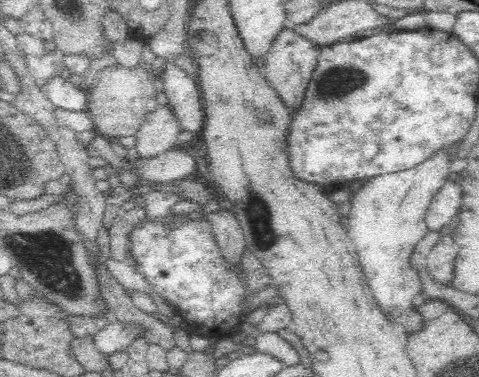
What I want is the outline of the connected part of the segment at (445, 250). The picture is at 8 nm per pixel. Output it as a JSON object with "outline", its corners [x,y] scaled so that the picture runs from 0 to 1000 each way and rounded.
{"outline":[[[944,621],[919,626],[906,658],[891,679],[891,714],[898,732],[923,753],[937,756],[948,727],[948,684],[956,679],[960,650],[948,637]]]}

